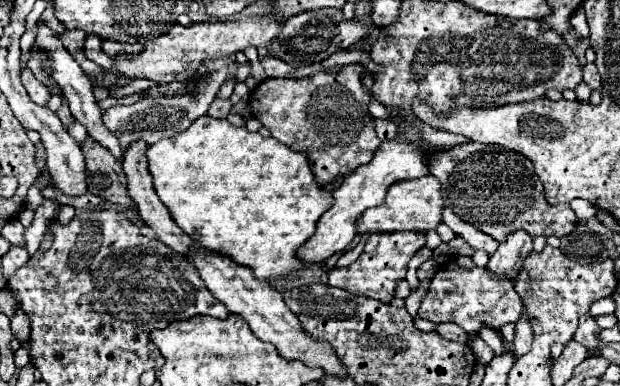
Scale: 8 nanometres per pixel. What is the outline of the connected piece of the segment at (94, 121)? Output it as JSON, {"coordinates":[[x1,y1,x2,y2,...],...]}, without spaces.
{"coordinates":[[37,20,37,48,47,56,49,66,51,66,51,78,55,80,55,84,61,88,61,92,69,100,69,110,71,110,73,118,87,128,89,136,95,142,99,142,103,148,107,148,121,162,123,160,123,148,121,148,119,138,115,136,115,132,111,132,103,124,103,110,97,106,97,100,93,96,93,84,91,84,91,80,83,74,81,66,75,62,75,58,69,54,69,50,61,44,61,40,55,36,55,32,43,20]]}

